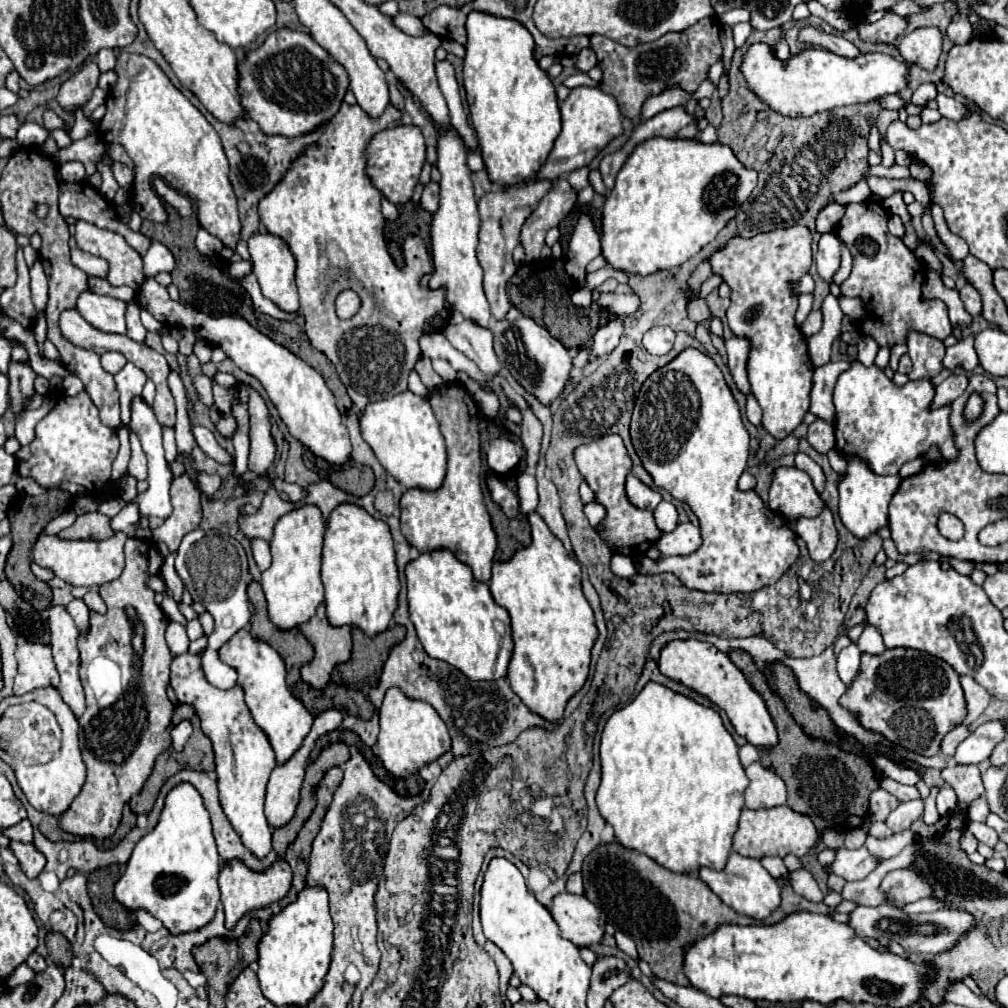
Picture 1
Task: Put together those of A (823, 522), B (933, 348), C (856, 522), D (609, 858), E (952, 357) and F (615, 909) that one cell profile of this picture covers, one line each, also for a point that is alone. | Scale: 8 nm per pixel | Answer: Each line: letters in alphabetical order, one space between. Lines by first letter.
A
B
C
D F
E

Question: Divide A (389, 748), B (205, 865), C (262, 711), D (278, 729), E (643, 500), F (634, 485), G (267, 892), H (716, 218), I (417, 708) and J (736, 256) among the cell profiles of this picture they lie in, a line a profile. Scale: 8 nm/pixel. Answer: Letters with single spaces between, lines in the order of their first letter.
A I
B
C D
E F
G
H
J

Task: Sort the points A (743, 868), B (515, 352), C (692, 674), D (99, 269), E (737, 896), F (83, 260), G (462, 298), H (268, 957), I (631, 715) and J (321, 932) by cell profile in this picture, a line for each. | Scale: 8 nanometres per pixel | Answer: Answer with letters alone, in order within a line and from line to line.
A E
B
C
D F
G
H J
I

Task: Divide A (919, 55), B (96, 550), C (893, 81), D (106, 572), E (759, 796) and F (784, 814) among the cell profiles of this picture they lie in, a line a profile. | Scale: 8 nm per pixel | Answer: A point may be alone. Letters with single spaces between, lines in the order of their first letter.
A
B D
C
E
F

